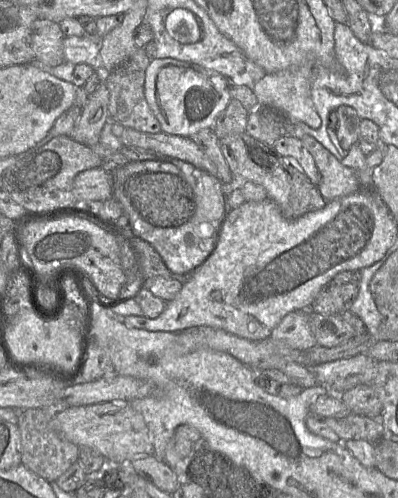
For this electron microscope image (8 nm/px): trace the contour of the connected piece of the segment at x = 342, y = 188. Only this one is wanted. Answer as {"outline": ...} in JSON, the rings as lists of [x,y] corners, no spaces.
{"outline":[[[301,135],[300,139],[315,161],[320,174],[317,189],[327,202],[362,188],[373,188],[372,169],[356,171],[345,167],[312,136]]]}

